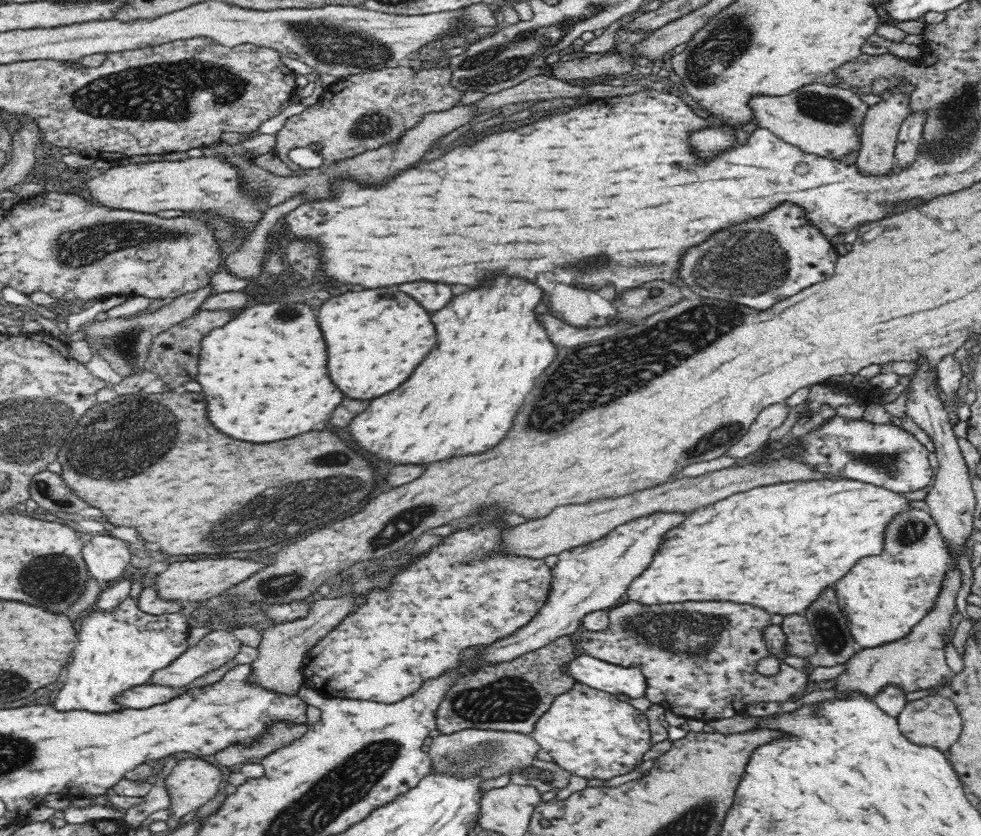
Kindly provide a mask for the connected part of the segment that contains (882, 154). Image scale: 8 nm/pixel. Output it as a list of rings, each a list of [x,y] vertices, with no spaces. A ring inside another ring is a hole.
[[[884,90],[881,101],[866,110],[862,126],[862,148],[858,152],[856,166],[862,174],[872,176],[884,176],[894,168],[894,146],[896,146],[896,134],[900,130],[900,124],[906,120],[909,112],[909,95],[905,93],[890,93]]]

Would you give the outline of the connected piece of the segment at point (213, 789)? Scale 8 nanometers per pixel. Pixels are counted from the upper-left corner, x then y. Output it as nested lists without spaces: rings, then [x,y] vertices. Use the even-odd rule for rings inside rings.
[[[194,757],[191,759],[182,759],[177,762],[172,772],[166,776],[164,785],[170,795],[170,813],[177,818],[184,817],[189,812],[196,811],[200,807],[210,802],[218,794],[218,788],[222,784],[224,773],[210,762],[202,758]]]

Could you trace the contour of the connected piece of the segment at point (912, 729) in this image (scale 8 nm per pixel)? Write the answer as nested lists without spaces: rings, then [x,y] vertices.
[[[936,694],[926,696],[918,701],[907,702],[905,708],[897,716],[898,726],[908,741],[920,746],[932,746],[938,749],[952,747],[960,737],[963,727],[961,714],[954,702],[947,696]]]

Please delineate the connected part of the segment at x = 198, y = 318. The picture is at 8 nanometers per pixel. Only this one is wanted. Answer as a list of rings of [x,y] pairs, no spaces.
[[[198,309],[194,315],[156,335],[150,345],[148,360],[155,374],[172,390],[182,388],[183,384],[190,382],[190,380],[196,380],[196,366],[198,364],[199,350],[201,349],[201,340],[211,330],[230,322],[234,315],[235,311],[230,310]]]

